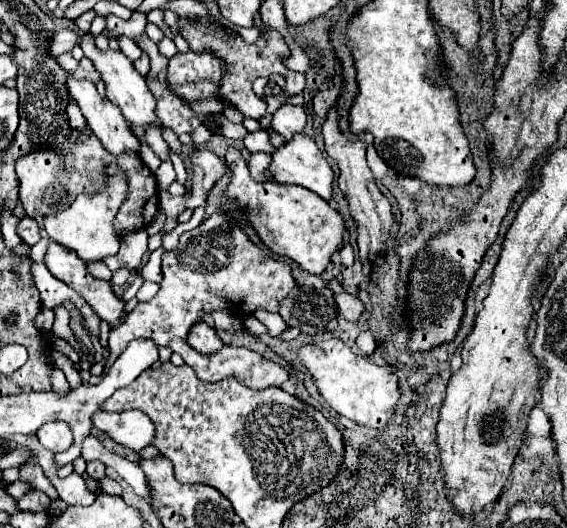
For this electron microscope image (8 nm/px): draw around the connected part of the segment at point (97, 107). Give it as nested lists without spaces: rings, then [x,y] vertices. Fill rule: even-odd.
[[[68,76],[66,88],[84,114],[88,128],[100,138],[108,152],[120,156],[130,150],[140,150],[140,142],[130,132],[124,116],[120,116],[120,108],[116,108],[108,98],[102,98],[90,80],[76,80]]]

